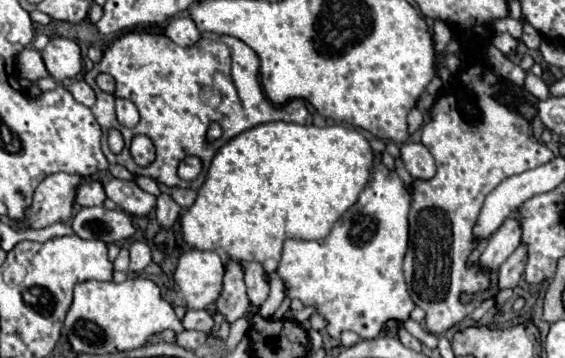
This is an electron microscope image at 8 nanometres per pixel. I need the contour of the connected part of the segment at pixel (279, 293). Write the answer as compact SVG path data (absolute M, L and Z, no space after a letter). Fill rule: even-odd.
M272 279L270 281L270 297L268 297L268 301L260 307L260 315L264 315L266 319L282 305L282 301L284 301L284 287L282 287L282 281L280 279Z

